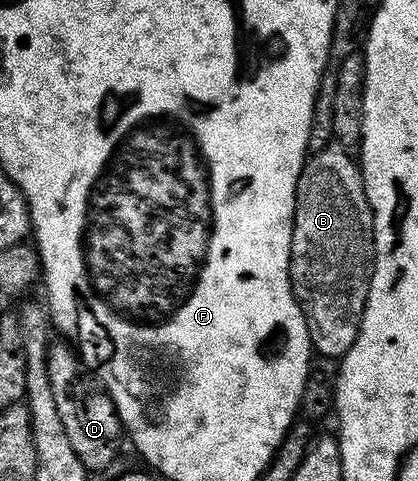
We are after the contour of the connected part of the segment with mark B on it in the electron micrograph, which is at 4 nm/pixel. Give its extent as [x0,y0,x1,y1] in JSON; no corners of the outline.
[291,142,375,358]

